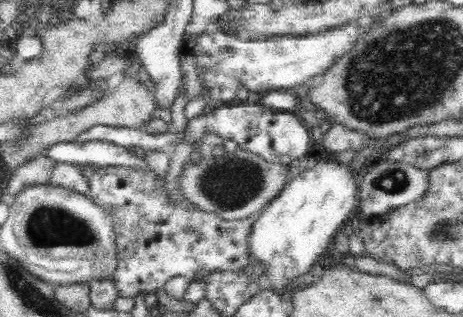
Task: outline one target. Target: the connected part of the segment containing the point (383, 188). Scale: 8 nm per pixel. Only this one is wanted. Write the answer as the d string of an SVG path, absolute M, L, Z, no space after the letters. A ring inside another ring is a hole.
M380 161L374 163L369 172L359 181L358 205L362 213L369 218L377 215L384 215L392 212L401 206L414 202L423 196L428 188L429 170L420 170L419 167L412 166L398 161Z

